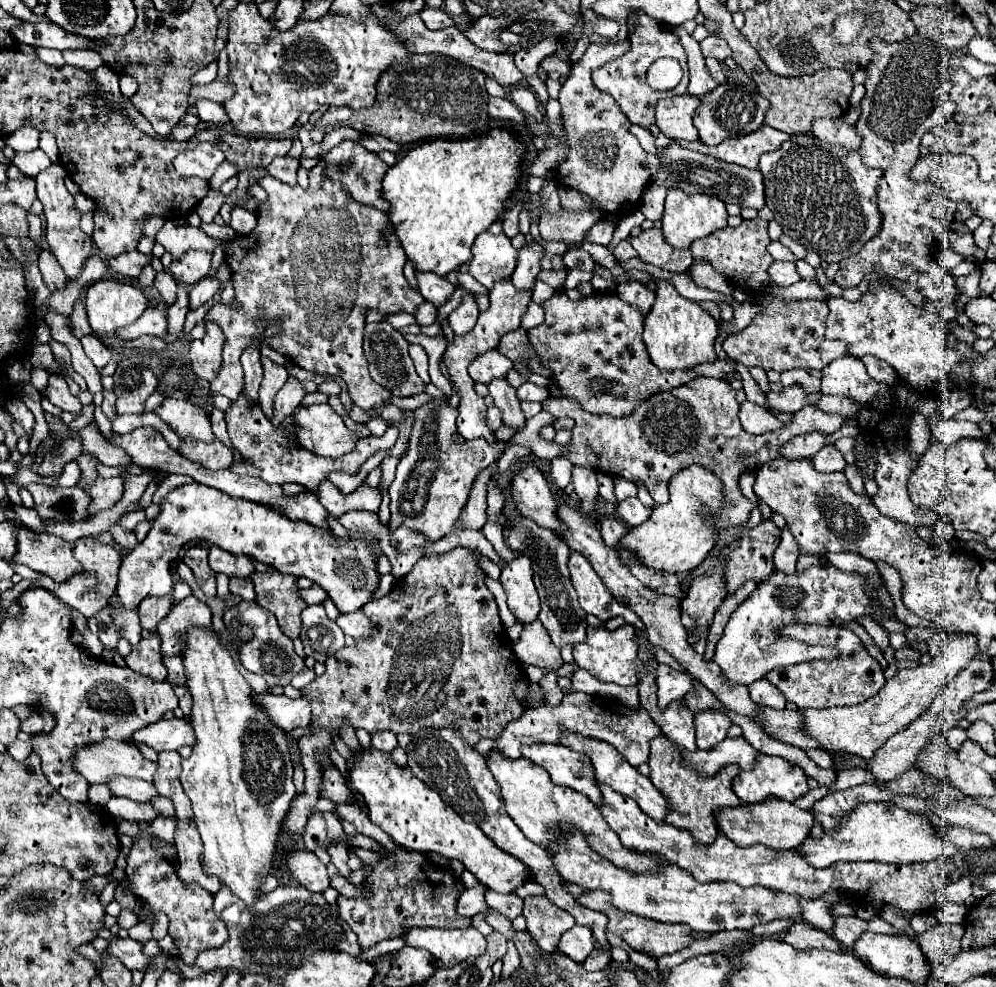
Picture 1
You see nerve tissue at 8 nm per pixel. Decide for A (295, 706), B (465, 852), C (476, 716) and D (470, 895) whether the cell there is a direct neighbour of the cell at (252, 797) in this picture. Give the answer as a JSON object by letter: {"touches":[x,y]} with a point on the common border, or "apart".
{"A":{"touches":[266,714]},"B":"apart","C":{"touches":[285,816]},"D":"apart"}

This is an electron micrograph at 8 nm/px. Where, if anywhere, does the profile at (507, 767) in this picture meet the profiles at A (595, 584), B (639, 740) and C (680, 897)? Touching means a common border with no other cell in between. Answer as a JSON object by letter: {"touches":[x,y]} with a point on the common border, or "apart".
{"A":"apart","B":{"touches":[506,755]},"C":{"touches":[611,860]}}

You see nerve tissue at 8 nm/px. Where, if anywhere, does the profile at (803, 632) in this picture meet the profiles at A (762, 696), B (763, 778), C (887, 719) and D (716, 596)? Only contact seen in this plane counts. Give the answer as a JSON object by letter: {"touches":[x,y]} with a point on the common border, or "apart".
{"A":{"touches":[777,687]},"B":"apart","C":{"touches":[845,705]},"D":"apart"}

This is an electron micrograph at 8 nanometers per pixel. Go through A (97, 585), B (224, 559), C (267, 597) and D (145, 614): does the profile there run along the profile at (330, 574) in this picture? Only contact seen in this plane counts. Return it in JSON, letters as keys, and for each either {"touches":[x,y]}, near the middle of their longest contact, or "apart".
{"A":{"touches":[118,572]},"B":{"touches":[230,551]},"C":{"touches":[285,573]},"D":{"touches":[140,603]}}

